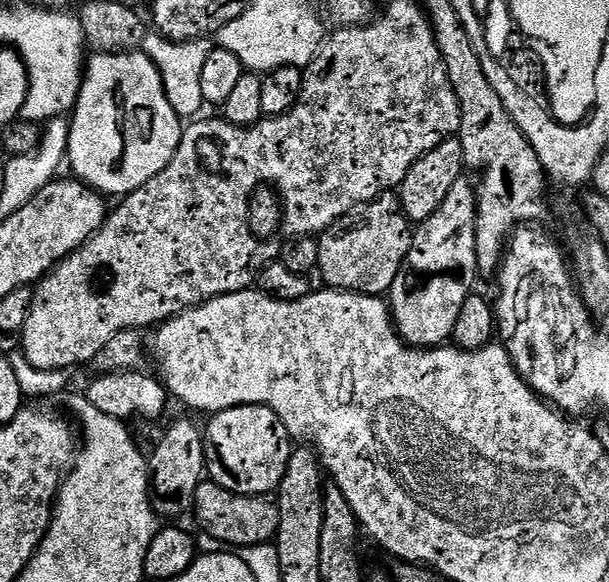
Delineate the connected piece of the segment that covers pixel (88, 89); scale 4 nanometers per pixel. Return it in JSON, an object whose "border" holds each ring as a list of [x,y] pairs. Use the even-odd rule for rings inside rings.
{"border":[[[100,51],[95,55],[86,61],[79,100],[73,109],[71,140],[67,144],[69,168],[71,164],[75,171],[72,173],[104,197],[126,198],[169,166],[183,140],[185,128],[170,104],[158,66],[146,52]]]}

